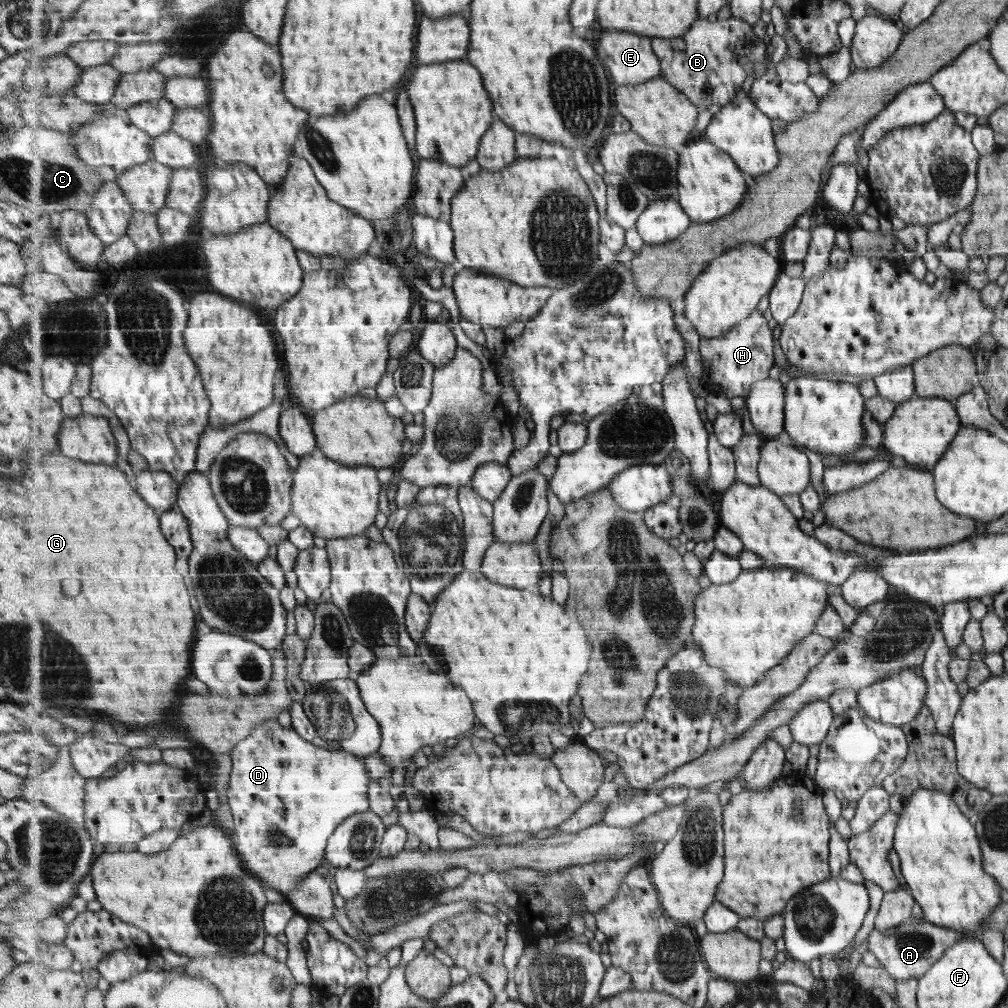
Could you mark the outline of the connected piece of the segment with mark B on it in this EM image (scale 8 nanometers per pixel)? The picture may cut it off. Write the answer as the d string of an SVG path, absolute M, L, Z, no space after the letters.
M734 16L720 21L700 19L683 36L654 38L652 45L662 62L661 78L685 93L702 109L714 104L725 107L737 98L751 74L754 74L754 80L759 80L773 67L767 54L767 42L755 34L750 22Z

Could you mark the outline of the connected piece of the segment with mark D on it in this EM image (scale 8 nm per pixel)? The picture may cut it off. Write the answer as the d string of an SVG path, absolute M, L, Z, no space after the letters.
M276 719L257 724L244 741L231 751L233 772L227 800L233 815L234 835L242 864L267 886L284 897L311 872L321 870L320 861L326 858L326 848L335 829L351 815L372 810L369 797L369 778L365 764L353 752L329 751L301 738L293 728L285 729Z

